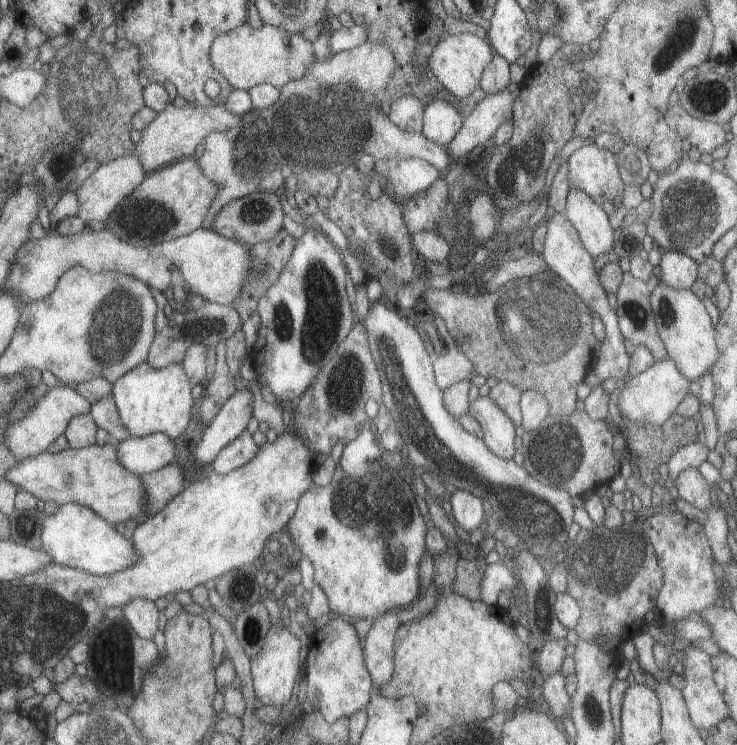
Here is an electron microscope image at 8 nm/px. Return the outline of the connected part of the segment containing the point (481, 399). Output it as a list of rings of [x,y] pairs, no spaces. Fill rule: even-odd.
[[[477,396],[471,400],[469,414],[479,422],[487,450],[501,460],[513,460],[517,428],[507,414],[503,414],[503,410],[489,396]]]

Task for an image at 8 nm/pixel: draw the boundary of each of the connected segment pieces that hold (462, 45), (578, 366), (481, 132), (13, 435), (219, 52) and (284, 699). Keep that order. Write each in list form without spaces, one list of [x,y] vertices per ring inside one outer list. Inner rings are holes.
[[[453,34],[445,40],[437,42],[435,50],[429,56],[429,72],[431,76],[453,96],[453,98],[467,98],[475,88],[481,84],[481,76],[485,66],[493,60],[495,50],[487,40],[481,40],[473,34]]]
[[[541,272],[529,278],[515,278],[497,290],[483,294],[467,294],[461,288],[425,288],[419,300],[429,308],[433,316],[439,316],[439,324],[445,330],[445,334],[443,330],[439,334],[441,342],[457,342],[459,352],[463,352],[473,362],[477,376],[485,380],[495,378],[497,382],[511,382],[511,386],[517,386],[521,392],[537,390],[547,398],[551,416],[569,416],[577,412],[577,386],[585,382],[585,376],[593,366],[593,346],[597,340],[593,336],[593,318],[589,314],[589,308],[581,302],[577,292],[559,280],[559,276]]]
[[[509,82],[501,92],[485,96],[475,106],[475,110],[463,120],[459,134],[455,134],[455,138],[445,146],[453,162],[469,154],[475,146],[489,142],[507,118],[515,118],[513,102],[517,98],[517,90],[519,86]]]
[[[57,384],[55,388],[49,390],[49,394],[31,410],[31,414],[27,414],[27,418],[19,420],[17,424],[13,424],[7,432],[7,446],[9,450],[15,454],[15,458],[19,458],[21,462],[31,458],[31,456],[39,456],[49,452],[49,448],[61,438],[67,436],[67,430],[71,426],[71,420],[75,416],[81,414],[91,414],[93,404],[79,394],[77,386],[65,386],[65,384]]]
[[[243,24],[215,40],[211,62],[237,90],[251,92],[251,88],[259,84],[273,84],[283,88],[287,82],[295,82],[301,76],[307,76],[307,70],[317,62],[317,58],[311,42],[307,42],[301,34],[289,34],[287,30],[271,24],[263,28]]]
[[[277,622],[273,626],[273,630],[269,632],[261,654],[251,662],[255,692],[257,692],[257,698],[265,706],[271,706],[271,704],[285,706],[291,700],[291,694],[295,688],[295,678],[299,678],[299,670],[301,670],[301,664],[299,664],[299,650],[301,648],[299,646],[301,646],[299,638],[293,632],[289,632],[281,622]]]

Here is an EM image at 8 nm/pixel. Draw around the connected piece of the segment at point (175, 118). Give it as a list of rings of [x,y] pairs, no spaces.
[[[225,104],[219,106],[211,106],[211,108],[203,108],[203,106],[169,106],[165,108],[143,132],[143,140],[137,144],[137,154],[145,166],[145,170],[149,174],[157,174],[161,172],[163,166],[173,164],[173,162],[185,162],[189,158],[195,156],[197,148],[203,144],[209,134],[213,132],[225,132],[231,130],[235,126],[239,126],[243,122],[241,114],[235,114],[233,110],[229,110]]]

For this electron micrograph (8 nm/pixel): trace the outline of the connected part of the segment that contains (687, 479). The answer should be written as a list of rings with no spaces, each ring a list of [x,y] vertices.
[[[699,468],[683,470],[675,480],[675,488],[677,488],[679,498],[687,502],[689,506],[701,512],[713,508],[711,506],[711,484],[703,478]]]

